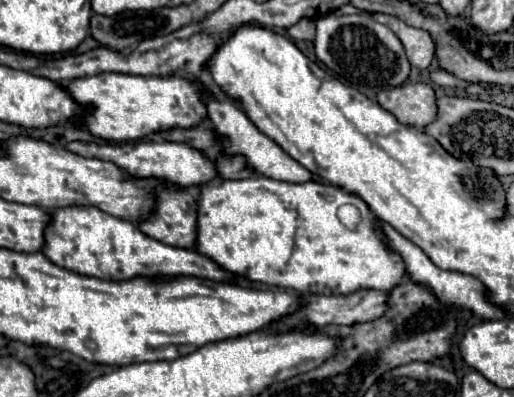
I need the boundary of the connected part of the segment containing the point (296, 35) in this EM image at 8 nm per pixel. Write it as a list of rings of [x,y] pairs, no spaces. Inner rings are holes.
[[[302,19],[296,25],[288,27],[286,33],[294,41],[296,39],[308,39],[308,41],[312,41],[314,39],[314,33],[316,33],[316,23],[314,23],[314,19]]]

